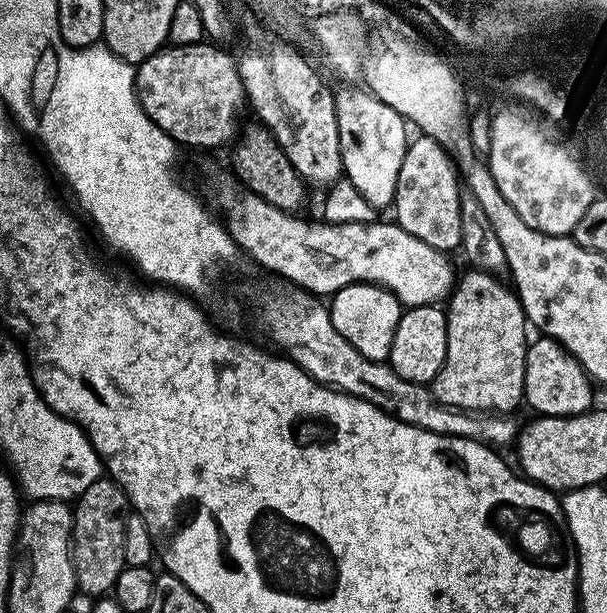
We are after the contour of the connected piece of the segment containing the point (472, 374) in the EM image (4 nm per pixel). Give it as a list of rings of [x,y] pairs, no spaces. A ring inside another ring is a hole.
[[[467,270],[467,272],[458,277],[457,283],[454,285],[453,291],[449,297],[449,303],[446,305],[447,314],[447,349],[445,350],[445,362],[441,366],[441,370],[436,374],[433,381],[433,391],[435,397],[443,404],[448,404],[451,408],[462,408],[464,412],[493,412],[496,414],[511,414],[516,410],[518,404],[524,403],[523,387],[525,386],[525,362],[527,361],[527,346],[529,343],[529,325],[527,317],[523,315],[523,308],[519,305],[519,297],[506,283],[502,284],[498,275],[482,270]]]

